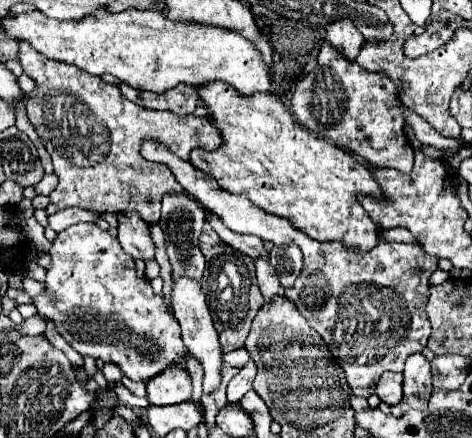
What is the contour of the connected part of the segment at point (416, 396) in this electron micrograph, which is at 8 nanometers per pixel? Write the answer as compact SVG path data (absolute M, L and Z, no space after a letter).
M422 354L408 356L404 366L404 398L392 408L392 414L402 418L408 410L426 410L430 392L430 362Z

